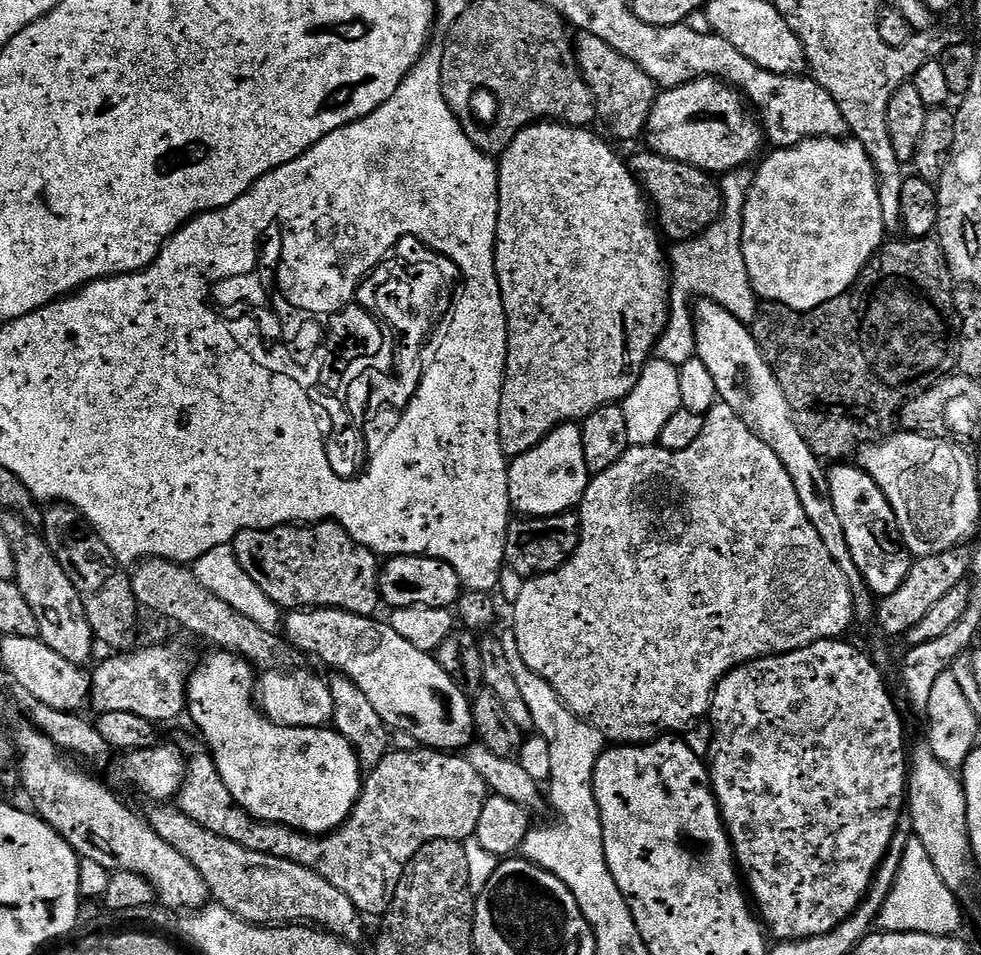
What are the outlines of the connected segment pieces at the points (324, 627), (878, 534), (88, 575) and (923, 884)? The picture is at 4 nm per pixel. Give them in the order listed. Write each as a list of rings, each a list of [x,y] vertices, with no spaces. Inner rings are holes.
[[[301,608],[292,610],[283,617],[282,632],[288,635],[288,640],[296,648],[301,648],[308,656],[317,656],[324,664],[329,664],[332,670],[348,676],[370,698],[374,710],[382,714],[382,722],[389,729],[414,734],[418,742],[425,748],[441,752],[455,753],[467,749],[473,743],[474,729],[472,727],[472,700],[469,693],[464,692],[438,666],[435,655],[418,650],[418,646],[410,646],[406,638],[401,638],[392,628],[391,623],[380,621],[380,618],[359,616],[343,612],[337,608]]]
[[[852,462],[837,463],[833,467],[836,469],[828,472],[834,510],[838,510],[838,518],[842,518],[842,530],[846,530],[850,554],[867,582],[868,589],[883,598],[894,594],[894,590],[902,586],[914,560],[900,539],[898,518],[886,494],[882,494],[878,482],[874,482],[874,478],[870,478],[870,474],[866,474],[863,468],[848,463]]]
[[[56,502],[45,507],[43,513],[44,541],[50,546],[54,558],[58,558],[58,566],[66,570],[66,578],[74,582],[74,590],[78,590],[78,598],[82,598],[82,606],[86,606],[86,618],[92,627],[93,637],[99,643],[101,640],[113,653],[127,653],[137,643],[138,605],[134,598],[131,575],[76,509]]]
[[[909,836],[906,851],[902,853],[902,866],[898,866],[898,878],[894,878],[894,890],[890,890],[890,898],[880,911],[879,927],[885,932],[925,932],[935,936],[950,936],[959,933],[960,904],[956,901],[957,893],[934,870],[934,862],[930,862],[930,854],[926,854],[926,846],[916,836]]]

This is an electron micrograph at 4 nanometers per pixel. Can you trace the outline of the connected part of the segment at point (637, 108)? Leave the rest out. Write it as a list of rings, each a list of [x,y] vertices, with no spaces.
[[[580,32],[574,40],[574,51],[583,87],[596,99],[597,117],[605,120],[620,140],[632,140],[639,132],[641,135],[647,129],[658,85],[637,64],[630,62],[630,58],[622,58],[618,50],[606,46],[606,42],[602,42],[602,38],[594,38],[594,34]]]

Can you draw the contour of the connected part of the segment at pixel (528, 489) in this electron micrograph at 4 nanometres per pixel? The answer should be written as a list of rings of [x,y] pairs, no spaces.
[[[560,424],[538,446],[515,457],[508,466],[508,485],[513,513],[524,518],[557,516],[573,511],[588,489],[590,473],[582,450],[580,424]]]

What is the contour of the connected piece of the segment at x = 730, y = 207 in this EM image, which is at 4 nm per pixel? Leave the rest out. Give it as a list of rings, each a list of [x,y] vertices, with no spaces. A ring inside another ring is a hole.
[[[751,167],[735,168],[719,177],[720,193],[724,199],[724,210],[719,220],[715,220],[696,246],[676,246],[670,252],[670,303],[668,321],[664,332],[656,342],[654,356],[677,366],[684,366],[696,355],[696,318],[694,301],[697,298],[712,300],[722,305],[727,312],[738,319],[750,322],[756,316],[758,297],[748,281],[746,258],[742,254],[742,222],[746,210],[746,198],[754,175]]]

